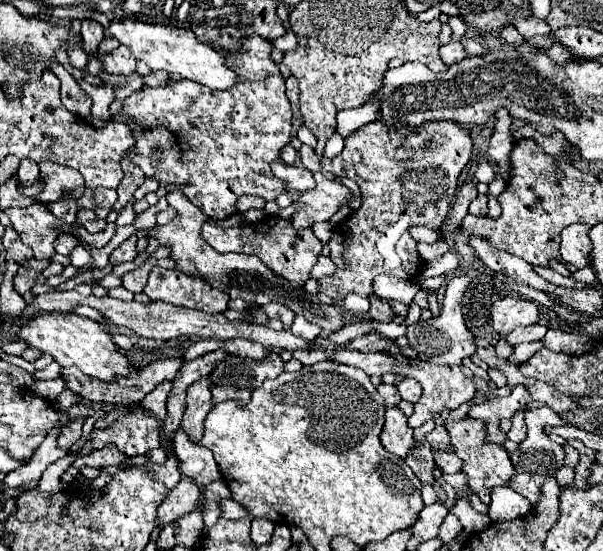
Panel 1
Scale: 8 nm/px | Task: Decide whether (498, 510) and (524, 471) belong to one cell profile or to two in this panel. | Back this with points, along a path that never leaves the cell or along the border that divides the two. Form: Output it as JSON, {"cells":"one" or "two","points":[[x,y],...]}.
{"cells":"two","points":[[509,484],[509,487],[512,487],[515,491],[517,491],[517,493],[520,493],[523,497],[525,497],[525,499],[528,499],[532,504]]}

